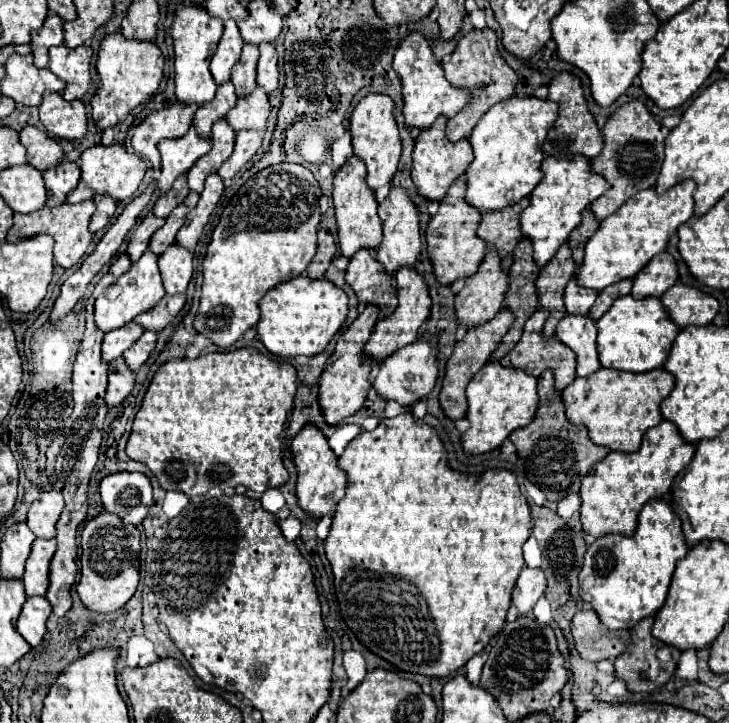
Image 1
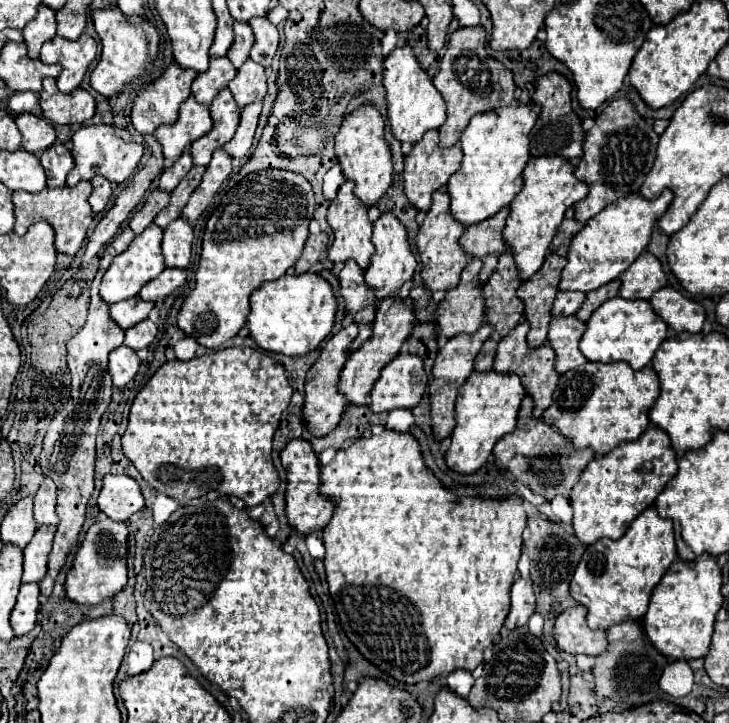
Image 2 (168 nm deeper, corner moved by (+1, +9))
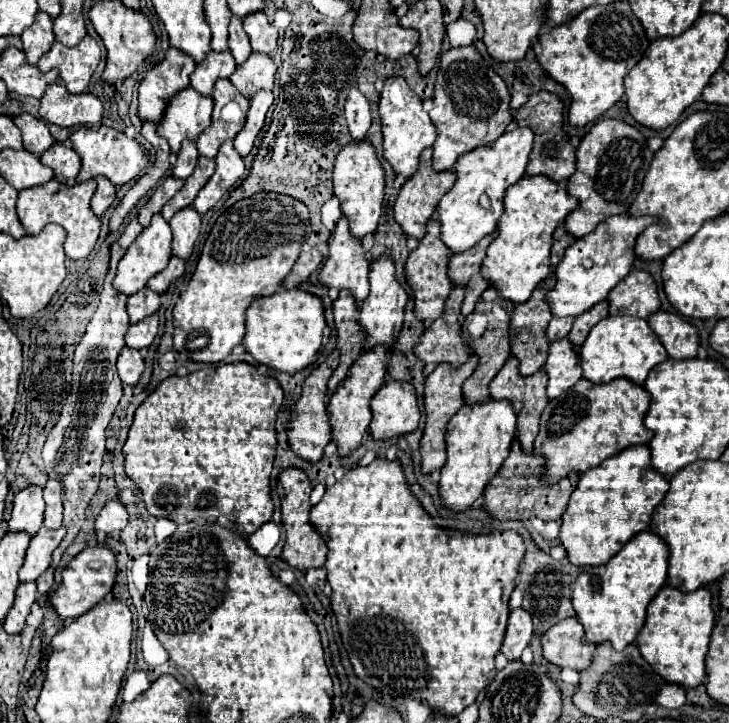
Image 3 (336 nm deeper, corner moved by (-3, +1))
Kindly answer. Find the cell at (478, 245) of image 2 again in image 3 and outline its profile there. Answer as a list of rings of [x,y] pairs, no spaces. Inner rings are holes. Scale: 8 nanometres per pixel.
[[[495,232],[491,236],[485,236],[479,244],[475,244],[467,252],[461,252],[459,256],[449,258],[449,270],[447,270],[449,280],[455,286],[465,286],[465,300],[461,304],[461,318],[459,320],[465,320],[473,312],[477,300],[481,298],[481,294],[489,286],[483,280],[483,276],[479,276],[479,264],[483,262],[483,256],[487,254],[491,240],[495,240]]]

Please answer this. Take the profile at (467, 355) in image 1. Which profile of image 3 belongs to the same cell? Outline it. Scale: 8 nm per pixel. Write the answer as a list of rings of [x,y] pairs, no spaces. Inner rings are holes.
[[[471,356],[463,366],[459,368],[447,368],[447,364],[439,364],[425,380],[425,392],[423,392],[423,406],[425,406],[425,430],[421,436],[421,472],[431,474],[443,466],[445,460],[445,426],[455,416],[455,412],[465,404],[461,386],[475,370],[475,356]]]

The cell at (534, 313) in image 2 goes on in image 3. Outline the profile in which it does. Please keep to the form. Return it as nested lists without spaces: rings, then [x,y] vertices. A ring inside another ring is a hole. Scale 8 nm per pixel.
[[[537,288],[531,298],[523,304],[517,304],[511,314],[511,352],[519,360],[521,376],[531,376],[541,370],[547,358],[549,344],[545,330],[551,320],[551,310],[543,300],[545,294],[545,288]]]

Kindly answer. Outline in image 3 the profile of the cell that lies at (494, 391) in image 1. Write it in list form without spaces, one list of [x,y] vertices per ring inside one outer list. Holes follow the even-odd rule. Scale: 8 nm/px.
[[[489,400],[485,404],[463,406],[447,424],[447,460],[441,468],[439,494],[441,504],[453,512],[467,510],[487,488],[491,476],[499,472],[499,466],[507,458],[511,442],[515,438],[515,410],[503,400]]]

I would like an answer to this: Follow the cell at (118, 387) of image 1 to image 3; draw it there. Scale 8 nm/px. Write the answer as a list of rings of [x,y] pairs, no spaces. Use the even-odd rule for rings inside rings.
[[[125,346],[117,360],[117,372],[119,372],[123,384],[131,384],[131,386],[137,384],[143,370],[145,370],[145,362],[143,362],[143,356],[139,354],[139,350]]]

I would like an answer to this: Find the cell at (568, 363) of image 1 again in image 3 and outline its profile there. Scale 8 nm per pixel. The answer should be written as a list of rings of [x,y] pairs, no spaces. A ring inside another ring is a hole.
[[[511,356],[503,368],[499,370],[499,374],[491,380],[489,384],[489,396],[493,400],[507,400],[511,402],[511,406],[515,408],[515,414],[517,414],[517,440],[521,444],[521,450],[523,452],[531,452],[533,450],[533,440],[539,432],[539,418],[541,418],[541,412],[543,408],[547,406],[547,394],[545,394],[545,386],[547,386],[547,376],[543,376],[543,370],[535,372],[533,376],[519,376],[519,368],[517,368],[517,360]]]

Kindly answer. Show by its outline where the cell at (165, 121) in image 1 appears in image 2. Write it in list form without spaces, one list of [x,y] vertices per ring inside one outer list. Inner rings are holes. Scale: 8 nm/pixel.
[[[175,62],[165,70],[165,74],[153,82],[151,86],[143,88],[133,102],[131,122],[139,134],[153,134],[163,124],[173,124],[179,118],[179,106],[191,96],[191,84],[195,80],[195,72],[185,72]]]

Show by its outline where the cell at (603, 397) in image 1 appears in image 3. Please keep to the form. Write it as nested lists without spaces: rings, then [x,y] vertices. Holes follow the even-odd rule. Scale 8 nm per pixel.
[[[581,378],[571,390],[563,392],[563,396],[549,400],[541,414],[539,434],[533,444],[533,454],[545,458],[541,480],[551,486],[555,480],[567,478],[573,472],[583,474],[585,470],[599,466],[603,460],[629,446],[649,444],[653,432],[643,426],[647,408],[649,394],[639,384],[625,378],[607,384],[593,384]]]

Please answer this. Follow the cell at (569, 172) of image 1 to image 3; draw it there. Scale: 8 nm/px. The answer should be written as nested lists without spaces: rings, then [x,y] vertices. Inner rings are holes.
[[[545,176],[521,178],[507,188],[503,198],[503,216],[497,220],[497,238],[487,248],[487,258],[481,262],[481,276],[493,286],[503,300],[521,304],[531,292],[551,274],[551,242],[555,228],[577,208],[577,200],[567,194],[563,184],[555,184]]]

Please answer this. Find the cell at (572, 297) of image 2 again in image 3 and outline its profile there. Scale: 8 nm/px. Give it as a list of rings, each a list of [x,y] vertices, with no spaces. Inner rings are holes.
[[[553,318],[547,326],[547,340],[549,342],[555,342],[555,340],[561,340],[569,334],[571,330],[571,324],[573,320],[567,320],[567,318]]]

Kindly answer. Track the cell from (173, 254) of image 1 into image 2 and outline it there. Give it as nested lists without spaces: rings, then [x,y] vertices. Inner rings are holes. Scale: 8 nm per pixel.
[[[181,218],[173,220],[163,234],[165,266],[185,270],[191,260],[191,242],[193,242],[193,226]]]

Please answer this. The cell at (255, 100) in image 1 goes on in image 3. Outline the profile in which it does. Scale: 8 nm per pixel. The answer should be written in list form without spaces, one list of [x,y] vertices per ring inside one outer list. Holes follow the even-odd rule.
[[[253,52],[243,64],[237,66],[237,70],[229,76],[233,86],[247,98],[251,98],[259,88],[273,88],[277,66],[271,56]]]

